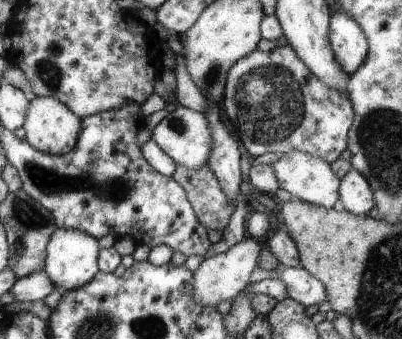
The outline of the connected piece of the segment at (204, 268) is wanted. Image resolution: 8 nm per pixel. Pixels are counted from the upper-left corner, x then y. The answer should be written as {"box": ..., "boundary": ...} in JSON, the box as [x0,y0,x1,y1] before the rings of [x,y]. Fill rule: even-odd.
{"box":[192,235,260,306],"boundary":[[[246,235],[241,242],[232,246],[228,251],[215,255],[203,263],[194,272],[192,279],[192,292],[196,300],[206,306],[215,306],[225,299],[233,299],[239,292],[243,292],[251,282],[251,273],[258,265],[260,257],[260,245],[258,240]]]}

